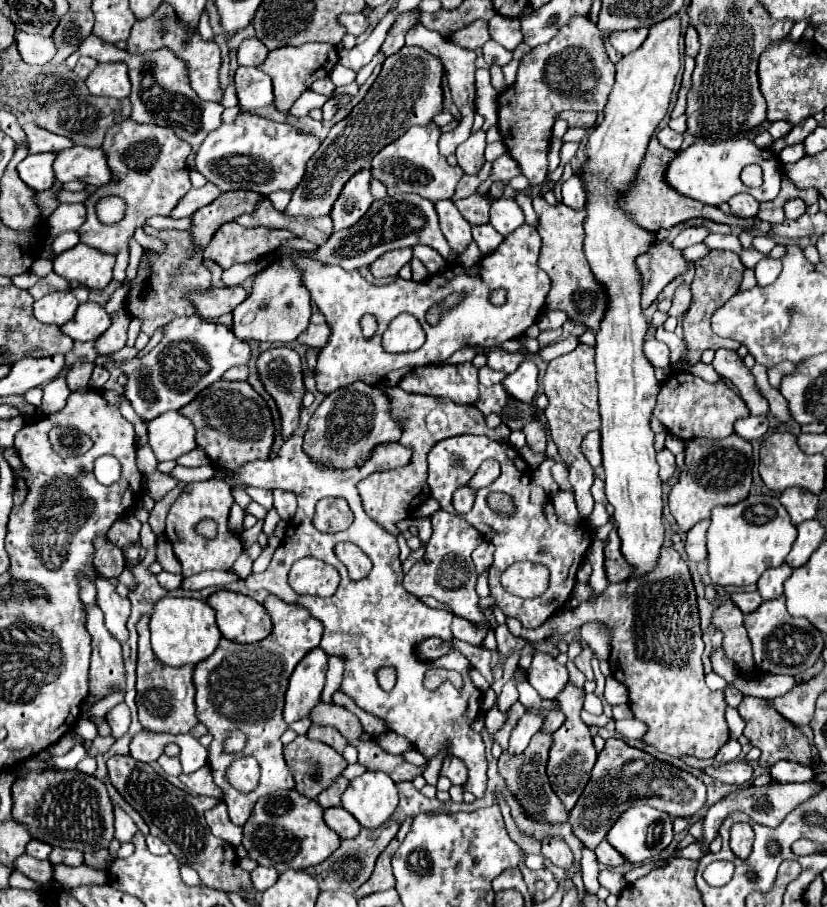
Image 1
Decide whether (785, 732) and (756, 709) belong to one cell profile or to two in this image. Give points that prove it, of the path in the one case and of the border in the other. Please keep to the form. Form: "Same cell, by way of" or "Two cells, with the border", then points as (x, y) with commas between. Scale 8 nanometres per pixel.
Same cell, by way of (769, 722)

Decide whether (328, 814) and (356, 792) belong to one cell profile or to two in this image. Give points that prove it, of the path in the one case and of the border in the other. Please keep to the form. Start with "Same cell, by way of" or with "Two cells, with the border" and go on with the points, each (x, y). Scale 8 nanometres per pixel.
Two cells, with the border (340, 806), (349, 811), (362, 828)

